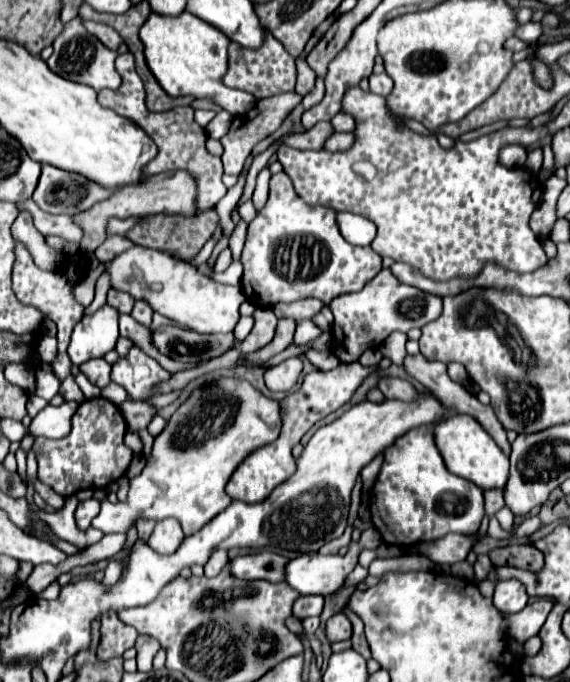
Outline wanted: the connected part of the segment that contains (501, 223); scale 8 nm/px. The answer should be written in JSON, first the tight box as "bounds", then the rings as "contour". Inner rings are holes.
{"bounds":[277,86,547,280],"contour":[[[359,86],[349,88],[349,92],[345,94],[343,112],[351,114],[351,116],[355,118],[355,122],[357,122],[357,128],[355,128],[357,140],[355,140],[355,144],[353,144],[351,150],[347,150],[347,152],[315,152],[315,150],[295,150],[295,148],[289,148],[289,146],[279,146],[279,150],[277,150],[277,158],[279,158],[279,162],[283,164],[283,170],[287,172],[287,176],[291,178],[291,182],[293,182],[293,186],[295,186],[295,192],[297,192],[307,204],[311,204],[311,206],[327,206],[327,208],[333,208],[333,210],[337,210],[337,212],[353,212],[353,214],[361,214],[361,216],[365,216],[365,218],[371,218],[371,222],[375,222],[375,226],[377,226],[377,236],[375,236],[375,240],[371,242],[371,248],[373,248],[379,256],[383,256],[383,258],[389,256],[389,258],[393,258],[395,262],[405,262],[405,264],[411,264],[411,266],[419,268],[425,276],[429,276],[429,278],[433,278],[433,280],[449,280],[449,278],[453,278],[453,276],[473,278],[475,274],[479,274],[479,270],[483,268],[485,262],[495,262],[495,264],[499,264],[499,266],[503,266],[503,268],[507,268],[507,270],[515,270],[515,272],[535,272],[537,268],[541,268],[543,264],[547,264],[547,256],[545,256],[545,252],[543,252],[543,248],[541,248],[537,236],[535,236],[535,234],[531,232],[531,228],[529,228],[529,216],[531,216],[531,212],[535,210],[535,206],[539,204],[541,194],[543,194],[543,182],[541,182],[539,176],[535,176],[535,174],[529,172],[529,170],[523,170],[523,168],[509,170],[509,168],[505,168],[505,166],[501,166],[501,164],[497,162],[497,154],[499,154],[499,150],[501,150],[505,144],[517,142],[517,144],[529,146],[529,144],[533,144],[533,142],[545,138],[545,134],[547,134],[547,128],[545,128],[545,126],[539,126],[539,128],[535,128],[535,130],[527,130],[527,128],[503,128],[503,130],[491,132],[491,134],[481,136],[481,138],[471,140],[471,142],[459,142],[459,140],[457,140],[455,146],[453,146],[451,150],[445,150],[445,148],[439,146],[435,134],[431,134],[431,136],[419,136],[419,134],[407,130],[405,126],[403,126],[401,130],[397,130],[397,128],[395,128],[395,122],[393,122],[393,114],[391,114],[391,112],[387,110],[387,106],[385,106],[385,98],[383,98],[383,96],[377,96],[377,94],[371,94],[371,92],[363,92]],[[361,160],[367,160],[367,162],[371,162],[371,164],[375,166],[377,174],[375,174],[373,180],[365,180],[363,176],[359,176],[359,174],[353,172],[353,164],[355,164],[355,162],[361,162]]]}

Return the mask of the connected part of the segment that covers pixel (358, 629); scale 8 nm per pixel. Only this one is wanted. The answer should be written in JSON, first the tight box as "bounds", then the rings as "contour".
{"bounds":[343,606,371,660],"contour":[[[347,606],[343,608],[343,614],[349,616],[349,620],[353,624],[353,650],[357,650],[365,660],[369,660],[371,652],[369,652],[369,644],[367,644],[365,634],[363,634],[363,622],[361,622],[361,618],[355,612],[351,612]]]}

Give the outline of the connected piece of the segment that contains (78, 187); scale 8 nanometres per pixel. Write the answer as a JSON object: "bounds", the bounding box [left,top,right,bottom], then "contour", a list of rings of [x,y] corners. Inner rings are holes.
{"bounds":[33,164,115,214],"contour":[[[43,164],[33,202],[49,214],[77,214],[91,208],[95,202],[107,200],[115,190],[93,184],[85,176],[75,172],[63,172],[61,168]]]}

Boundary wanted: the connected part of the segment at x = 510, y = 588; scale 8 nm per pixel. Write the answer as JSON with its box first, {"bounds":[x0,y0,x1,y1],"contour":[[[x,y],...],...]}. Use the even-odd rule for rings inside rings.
{"bounds":[493,578,529,614],"contour":[[[511,578],[511,580],[503,580],[503,582],[495,584],[493,604],[497,606],[497,610],[515,614],[527,606],[527,600],[529,600],[529,596],[519,580]]]}

